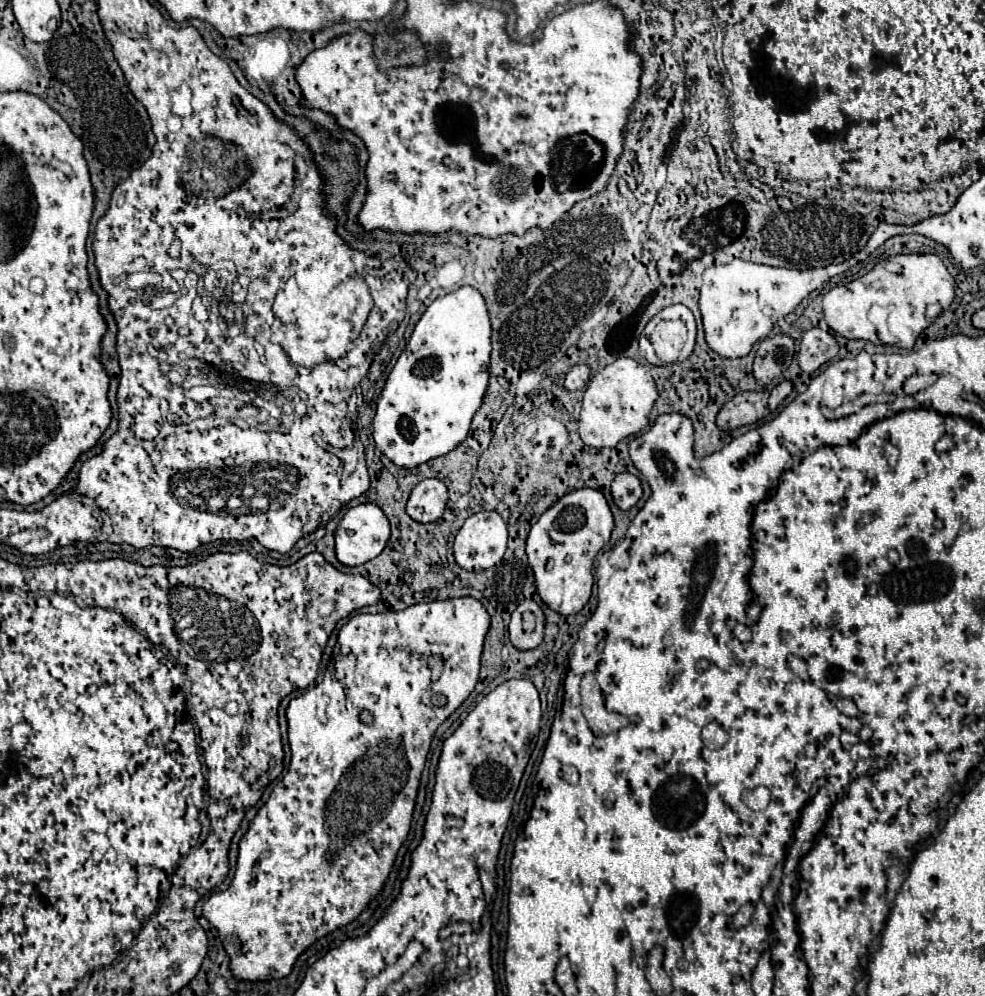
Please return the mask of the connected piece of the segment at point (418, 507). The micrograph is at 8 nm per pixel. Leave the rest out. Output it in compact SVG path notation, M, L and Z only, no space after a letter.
M423 479L407 501L407 515L417 523L437 521L447 505L447 487L439 479Z

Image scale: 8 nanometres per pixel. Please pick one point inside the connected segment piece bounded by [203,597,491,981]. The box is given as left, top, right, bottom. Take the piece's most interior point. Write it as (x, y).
(320, 849)

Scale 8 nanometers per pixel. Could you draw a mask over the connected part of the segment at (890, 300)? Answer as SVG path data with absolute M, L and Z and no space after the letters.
M895 255L875 265L865 277L855 279L849 285L839 285L823 297L823 315L827 325L847 337L865 339L873 343L873 323L867 319L867 311L873 303L885 303L897 307L897 319L893 319L893 335L899 337L903 349L913 349L921 331L929 327L925 311L929 305L939 303L949 309L955 299L955 279L937 255Z

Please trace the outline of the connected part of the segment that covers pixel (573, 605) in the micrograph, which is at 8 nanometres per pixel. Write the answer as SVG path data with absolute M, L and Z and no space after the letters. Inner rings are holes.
M577 489L563 495L531 527L525 551L535 575L537 593L549 609L561 615L575 615L585 607L593 587L595 555L609 541L611 531L613 515L603 493L597 489ZM549 559L551 569L547 567Z

